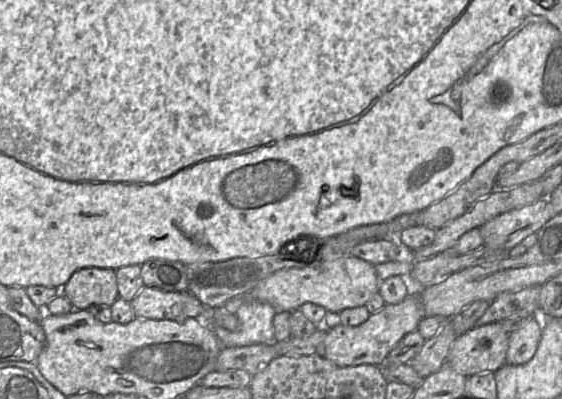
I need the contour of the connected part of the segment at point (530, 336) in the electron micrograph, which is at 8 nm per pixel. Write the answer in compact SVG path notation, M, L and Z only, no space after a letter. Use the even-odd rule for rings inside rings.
M542 317L524 320L519 329L509 334L506 364L527 363L536 353L542 333Z

